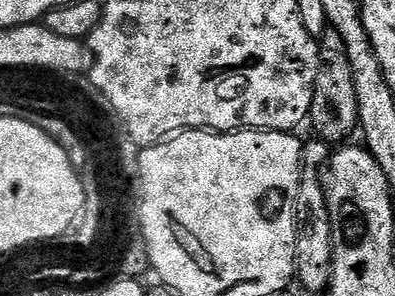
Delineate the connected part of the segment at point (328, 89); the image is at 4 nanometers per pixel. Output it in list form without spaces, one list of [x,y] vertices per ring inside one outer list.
[[[328,28],[319,38],[319,63],[315,75],[315,87],[311,99],[311,111],[308,124],[318,138],[330,147],[340,146],[348,142],[352,133],[358,132],[357,112],[359,103],[355,95],[355,79],[351,75],[351,63],[347,59],[347,47],[343,47],[343,39],[335,30]]]

